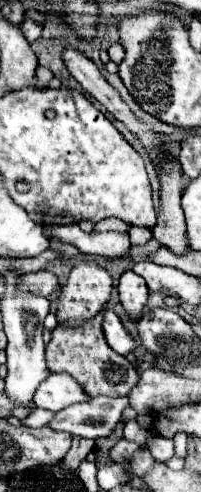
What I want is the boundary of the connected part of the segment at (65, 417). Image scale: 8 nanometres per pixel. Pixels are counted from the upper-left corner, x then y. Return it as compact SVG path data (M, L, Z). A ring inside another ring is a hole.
M95 396L89 398L85 404L71 404L55 414L49 422L51 428L69 432L73 436L83 438L105 438L109 436L117 422L121 420L122 412L129 406L124 397Z

